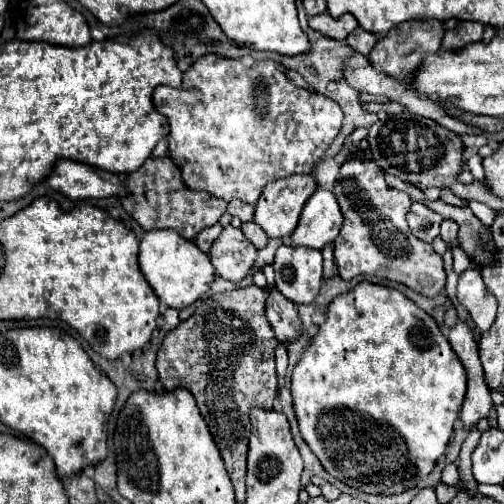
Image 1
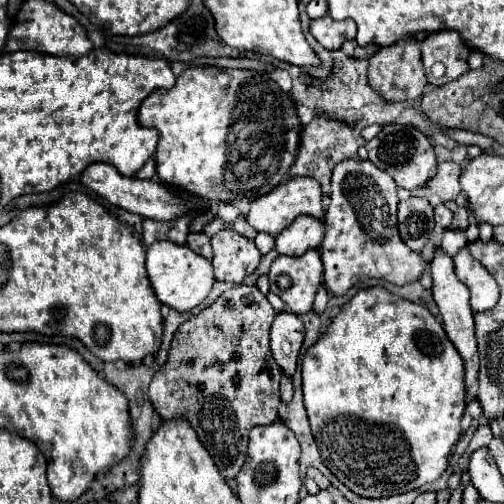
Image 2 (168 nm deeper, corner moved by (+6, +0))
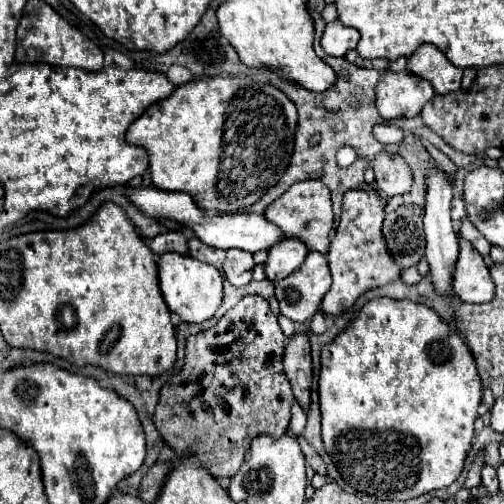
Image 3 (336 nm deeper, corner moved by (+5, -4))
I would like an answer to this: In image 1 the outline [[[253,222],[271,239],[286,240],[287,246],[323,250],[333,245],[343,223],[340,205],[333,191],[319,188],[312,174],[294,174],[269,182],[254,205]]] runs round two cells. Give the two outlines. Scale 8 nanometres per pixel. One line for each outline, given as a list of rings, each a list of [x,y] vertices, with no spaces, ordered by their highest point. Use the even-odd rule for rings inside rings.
[[[294,174],[269,182],[254,205],[253,222],[262,228],[269,238],[286,240],[296,229],[306,201],[318,187],[312,174]]]
[[[317,188],[302,209],[296,229],[287,237],[287,246],[323,250],[333,245],[343,223],[340,205],[333,191]]]

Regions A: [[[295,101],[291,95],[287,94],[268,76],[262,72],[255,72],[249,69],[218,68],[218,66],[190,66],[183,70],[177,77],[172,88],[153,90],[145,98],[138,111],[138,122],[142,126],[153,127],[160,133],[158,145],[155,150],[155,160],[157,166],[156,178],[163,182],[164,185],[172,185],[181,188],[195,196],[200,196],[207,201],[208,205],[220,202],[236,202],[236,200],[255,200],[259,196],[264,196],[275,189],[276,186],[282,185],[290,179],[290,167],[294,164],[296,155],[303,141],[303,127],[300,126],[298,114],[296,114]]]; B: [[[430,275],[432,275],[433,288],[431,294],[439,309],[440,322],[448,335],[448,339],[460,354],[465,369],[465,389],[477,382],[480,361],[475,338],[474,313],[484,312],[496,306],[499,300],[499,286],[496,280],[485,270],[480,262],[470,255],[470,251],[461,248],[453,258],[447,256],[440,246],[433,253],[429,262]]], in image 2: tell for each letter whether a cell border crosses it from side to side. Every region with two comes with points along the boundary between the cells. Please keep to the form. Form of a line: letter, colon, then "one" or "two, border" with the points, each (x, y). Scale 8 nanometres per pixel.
A: one
B: two, border (453, 258), (455, 275), (468, 291), (468, 302), (471, 309), (475, 312)

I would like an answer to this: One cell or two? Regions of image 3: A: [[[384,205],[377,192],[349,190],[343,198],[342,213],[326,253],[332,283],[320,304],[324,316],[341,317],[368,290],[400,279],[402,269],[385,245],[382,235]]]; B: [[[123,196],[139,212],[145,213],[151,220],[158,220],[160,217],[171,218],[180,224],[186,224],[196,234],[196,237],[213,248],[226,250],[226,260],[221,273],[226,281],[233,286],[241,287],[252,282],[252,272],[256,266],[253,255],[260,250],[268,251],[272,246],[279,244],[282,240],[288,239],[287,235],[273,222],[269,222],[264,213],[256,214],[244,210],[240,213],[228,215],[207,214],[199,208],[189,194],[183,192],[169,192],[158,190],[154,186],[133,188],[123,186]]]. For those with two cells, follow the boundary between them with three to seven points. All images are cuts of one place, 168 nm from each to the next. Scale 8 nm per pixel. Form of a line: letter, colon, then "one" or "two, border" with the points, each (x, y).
A: one
B: two, border (226, 251), (230, 248), (235, 248), (244, 249), (253, 254)

